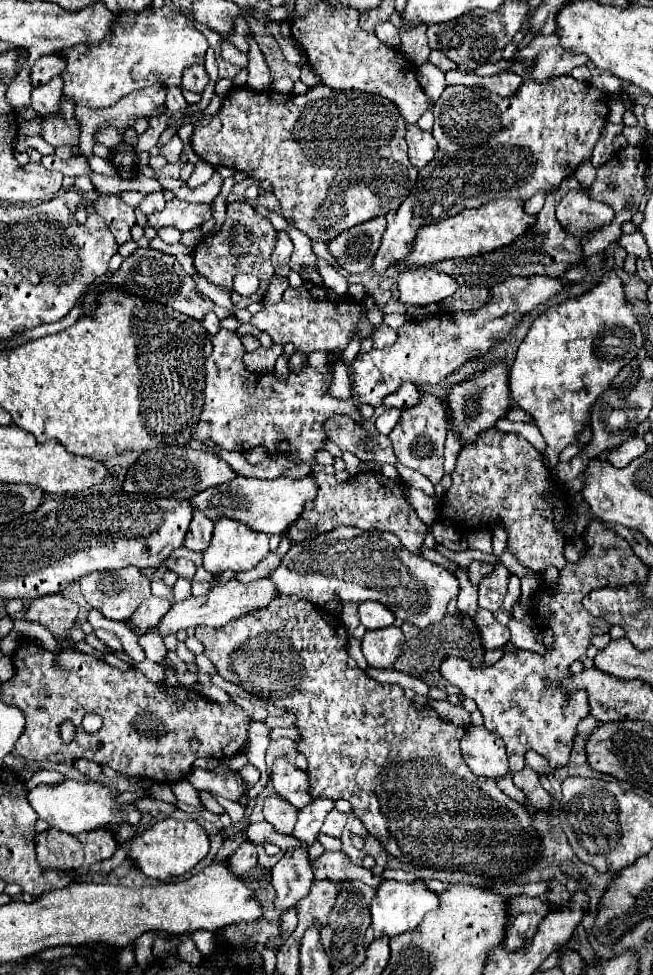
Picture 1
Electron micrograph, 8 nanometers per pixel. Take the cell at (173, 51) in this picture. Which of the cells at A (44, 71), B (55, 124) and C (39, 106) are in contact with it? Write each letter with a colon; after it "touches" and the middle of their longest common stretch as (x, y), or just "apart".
A: touches (64, 62)
B: touches (70, 99)
C: touches (62, 85)

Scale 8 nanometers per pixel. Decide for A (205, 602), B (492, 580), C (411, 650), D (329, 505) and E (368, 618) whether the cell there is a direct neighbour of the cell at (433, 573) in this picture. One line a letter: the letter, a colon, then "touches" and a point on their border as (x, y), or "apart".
A: touches (275, 585)
B: apart
C: touches (427, 625)
D: touches (365, 530)
E: touches (383, 604)

